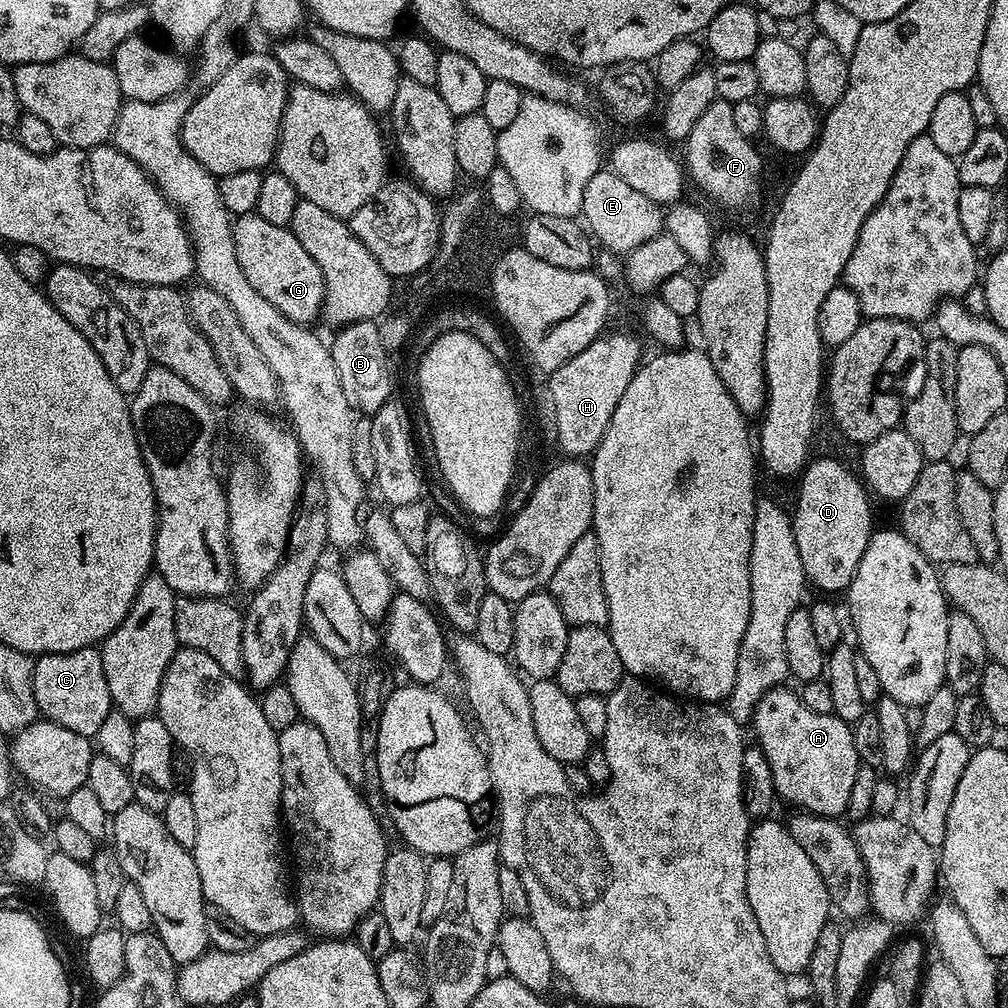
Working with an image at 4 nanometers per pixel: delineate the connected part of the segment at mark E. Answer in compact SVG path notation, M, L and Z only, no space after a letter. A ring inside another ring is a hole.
M611 170L598 171L594 178L590 178L590 182L586 182L586 194L582 194L580 211L583 223L594 237L595 243L601 249L617 254L638 250L642 242L650 242L650 238L661 235L664 227L661 205L650 202L650 198L646 198L642 190L633 190Z

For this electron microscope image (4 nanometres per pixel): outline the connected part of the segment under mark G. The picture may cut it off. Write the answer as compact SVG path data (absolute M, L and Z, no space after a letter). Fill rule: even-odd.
M248 212L232 221L234 250L238 254L238 266L246 274L246 282L270 302L286 318L296 324L311 325L312 319L321 315L324 306L324 279L318 262L306 254L302 242L294 238L291 227L273 226L266 218Z

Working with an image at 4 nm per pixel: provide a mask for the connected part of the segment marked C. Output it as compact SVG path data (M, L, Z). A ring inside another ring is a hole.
M99 647L39 657L34 666L34 698L41 717L53 720L58 726L66 726L66 730L74 730L74 734L94 738L99 726L114 709Z

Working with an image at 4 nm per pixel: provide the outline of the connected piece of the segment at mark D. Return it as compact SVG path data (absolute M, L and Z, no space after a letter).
M820 456L816 461L813 459L807 463L801 473L800 482L800 492L798 494L798 500L796 502L796 510L793 509L792 512L792 525L794 526L795 542L798 545L799 558L802 560L802 568L804 572L805 579L812 585L812 583L820 590L824 591L821 593L832 594L828 592L838 592L845 591L848 587L849 582L853 580L854 574L857 572L858 562L861 561L862 554L865 553L866 546L869 544L869 538L872 533L872 512L870 510L870 504L868 502L867 489L865 485L861 482L861 479L855 474L855 476L838 460L830 458L834 456Z

